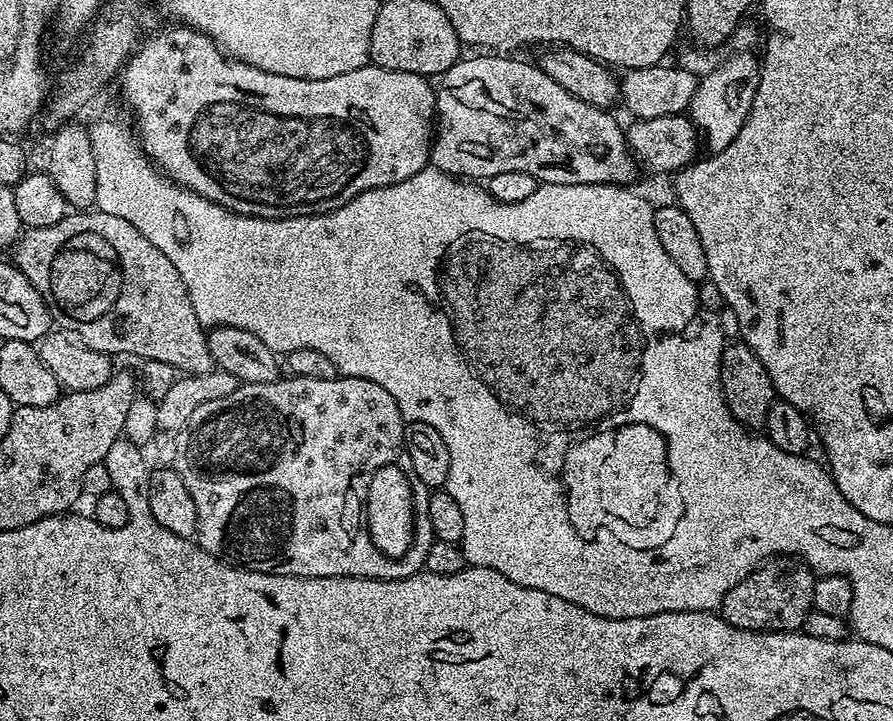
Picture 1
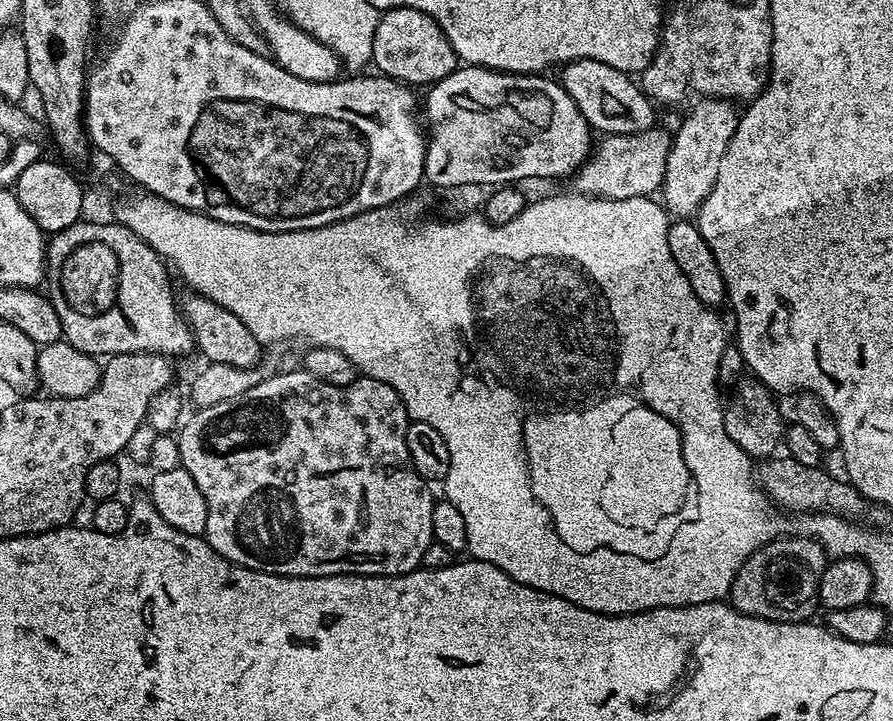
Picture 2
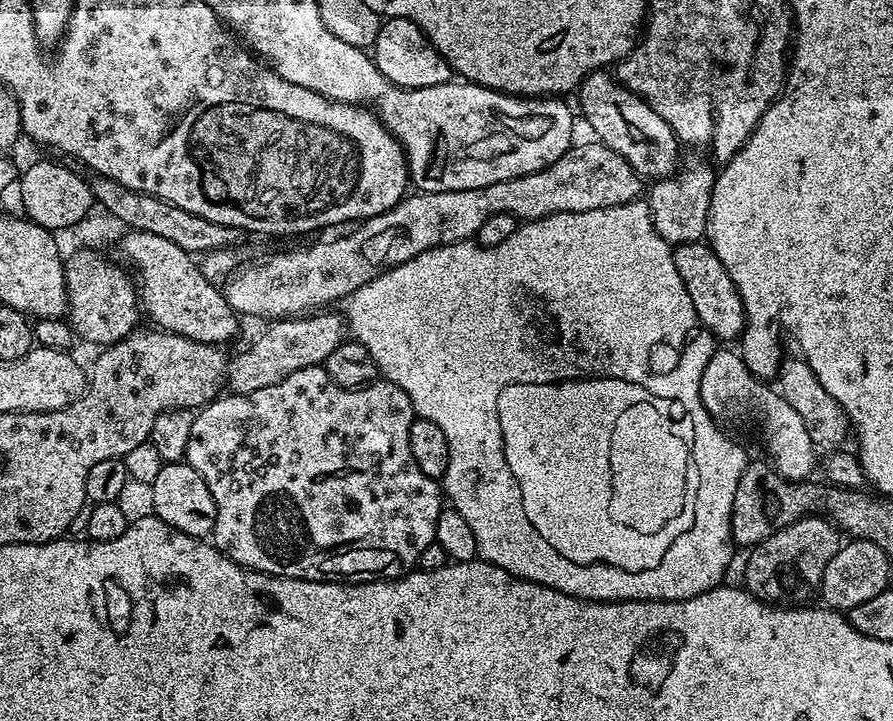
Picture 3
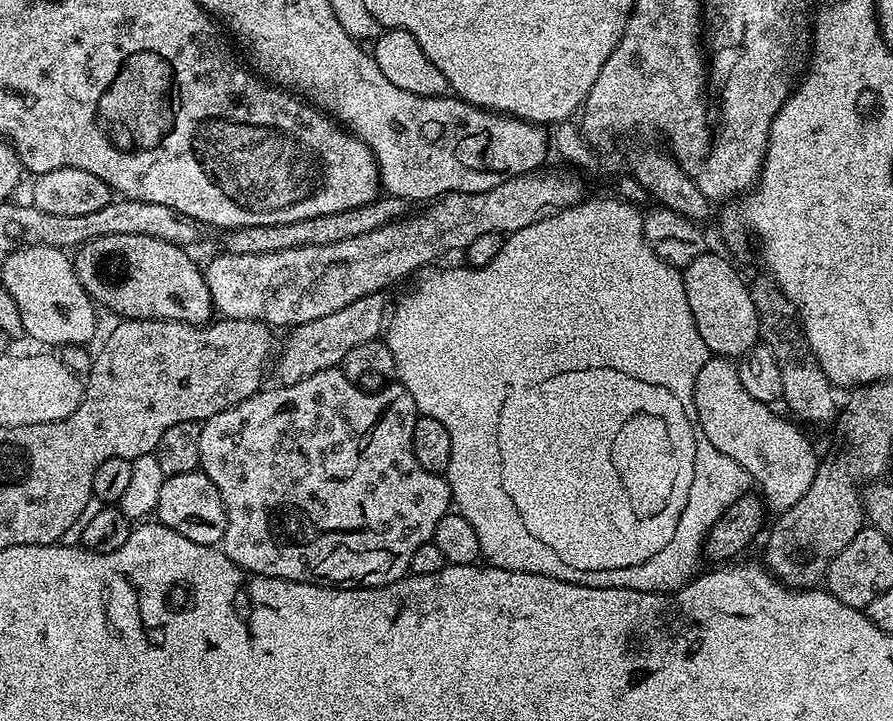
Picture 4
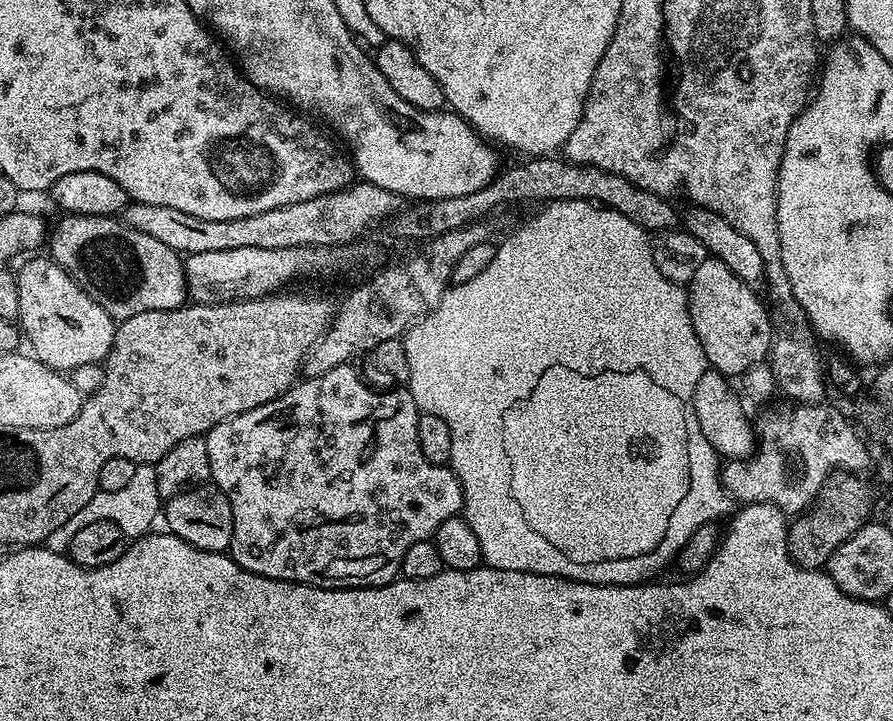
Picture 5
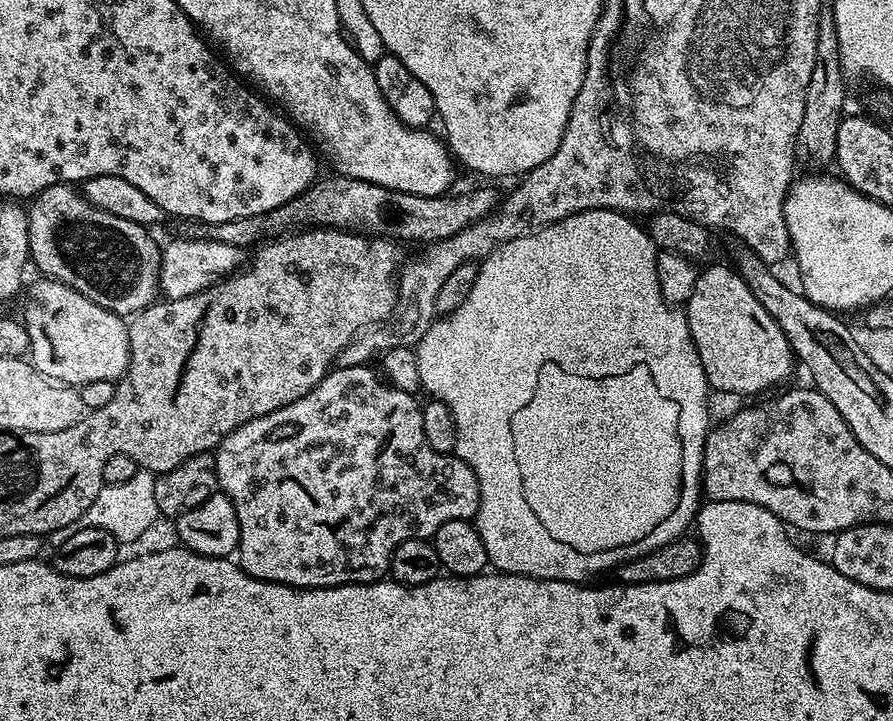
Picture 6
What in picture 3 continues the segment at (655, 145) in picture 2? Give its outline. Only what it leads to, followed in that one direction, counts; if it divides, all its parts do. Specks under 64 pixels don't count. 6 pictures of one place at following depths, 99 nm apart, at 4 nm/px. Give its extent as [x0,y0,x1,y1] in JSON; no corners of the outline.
[226,143,642,322]

